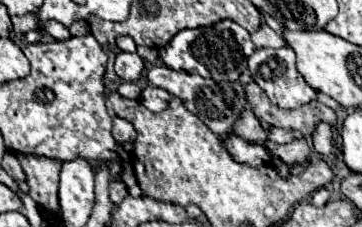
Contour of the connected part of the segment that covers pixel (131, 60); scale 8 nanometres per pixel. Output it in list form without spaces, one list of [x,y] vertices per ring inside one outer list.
[[[121,51],[115,59],[115,73],[125,81],[137,81],[143,73],[143,59],[137,53]]]

